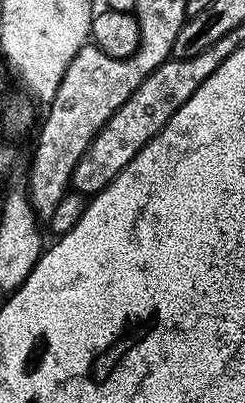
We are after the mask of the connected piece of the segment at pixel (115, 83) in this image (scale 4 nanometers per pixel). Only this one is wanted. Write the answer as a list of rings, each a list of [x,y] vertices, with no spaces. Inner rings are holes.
[[[88,43],[73,55],[73,63],[65,71],[65,79],[61,79],[61,87],[57,87],[57,95],[46,106],[47,118],[39,129],[39,138],[35,141],[35,154],[31,157],[31,170],[27,173],[26,192],[31,198],[31,206],[35,216],[50,219],[57,203],[72,188],[71,176],[89,143],[105,127],[105,123],[145,83],[151,74],[139,63],[113,59],[105,55],[93,43]]]

